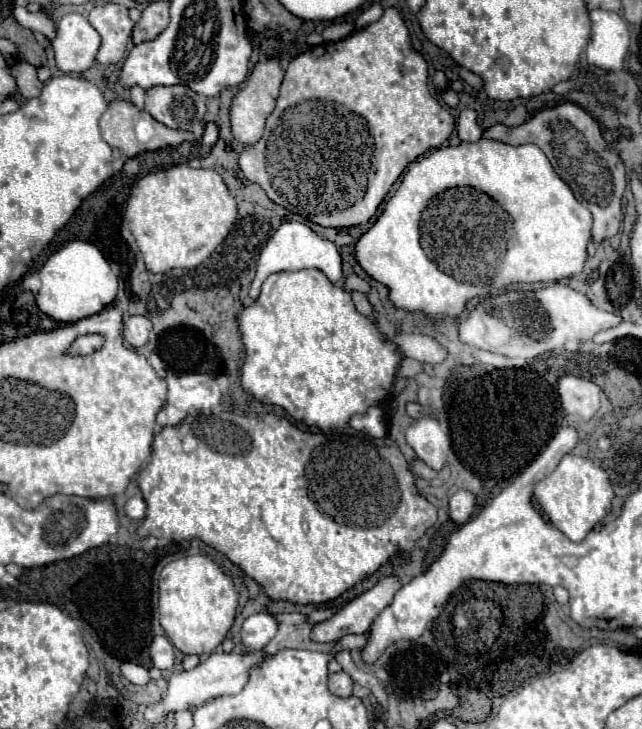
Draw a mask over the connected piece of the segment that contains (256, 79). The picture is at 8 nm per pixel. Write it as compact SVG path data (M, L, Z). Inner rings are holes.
M267 58L265 62L257 62L253 66L249 78L245 80L245 86L233 96L233 102L231 102L231 128L233 128L233 136L239 142L253 144L253 142L257 142L257 138L261 138L261 130L265 128L265 118L275 106L283 74L285 74L285 70L283 70L279 58Z

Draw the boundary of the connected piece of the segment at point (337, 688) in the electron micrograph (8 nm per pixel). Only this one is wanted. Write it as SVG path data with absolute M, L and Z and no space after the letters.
M343 670L335 672L335 674L329 674L329 690L333 694L337 694L337 696L351 696L351 688L353 688L353 680Z

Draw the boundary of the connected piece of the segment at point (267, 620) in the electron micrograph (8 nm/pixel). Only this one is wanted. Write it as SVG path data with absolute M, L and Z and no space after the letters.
M253 614L243 622L243 644L245 652L255 652L267 646L267 642L277 634L279 622L273 614Z

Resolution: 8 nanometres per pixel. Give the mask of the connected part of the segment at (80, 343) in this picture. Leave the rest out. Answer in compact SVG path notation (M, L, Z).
M85 334L85 336L75 338L75 340L73 340L73 344L71 344L71 348L69 348L67 352L69 352L69 354L73 354L73 356L93 354L95 350L99 350L99 348L101 348L101 342L103 342L101 334Z

